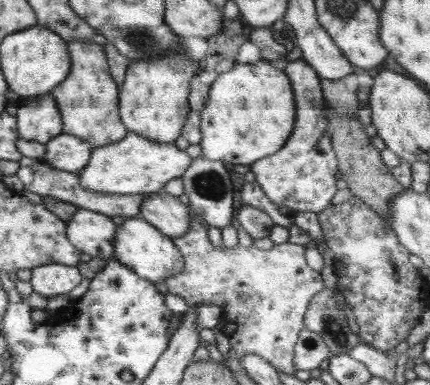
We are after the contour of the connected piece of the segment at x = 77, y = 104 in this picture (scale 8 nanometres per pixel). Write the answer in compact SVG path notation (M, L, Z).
M72 40L72 76L50 94L60 100L60 112L64 112L64 133L88 141L95 149L118 143L126 138L127 127L118 116L118 84L110 76L110 62L102 45L86 40Z

